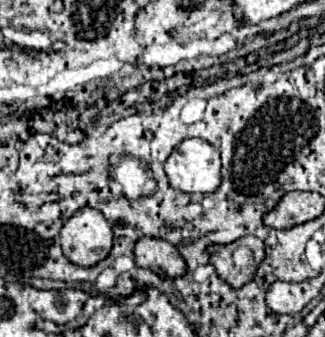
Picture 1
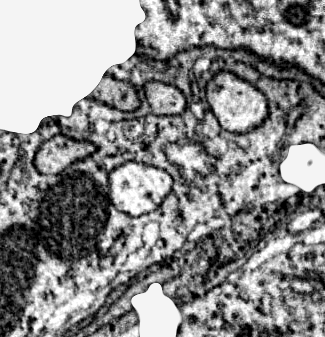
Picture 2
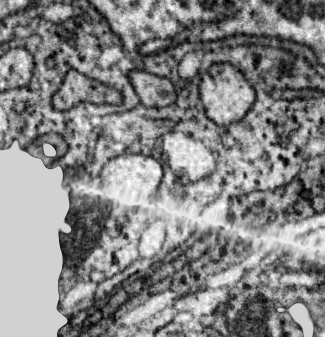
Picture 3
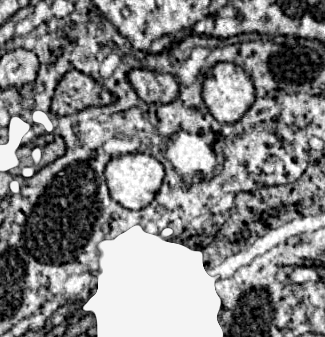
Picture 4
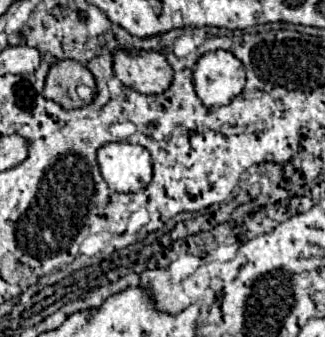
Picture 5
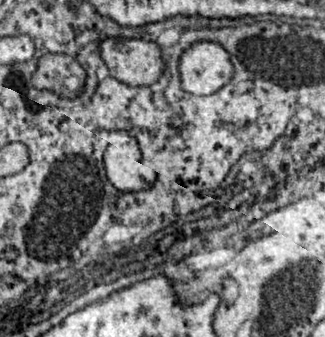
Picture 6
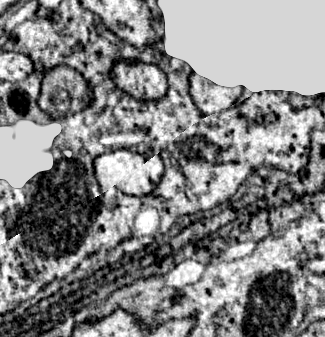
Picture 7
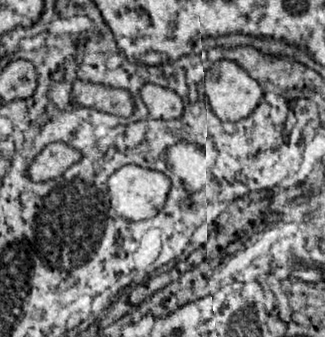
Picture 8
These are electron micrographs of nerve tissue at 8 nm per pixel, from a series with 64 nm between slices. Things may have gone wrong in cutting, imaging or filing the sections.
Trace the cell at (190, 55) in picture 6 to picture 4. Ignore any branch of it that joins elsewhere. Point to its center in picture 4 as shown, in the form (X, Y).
(229, 93)

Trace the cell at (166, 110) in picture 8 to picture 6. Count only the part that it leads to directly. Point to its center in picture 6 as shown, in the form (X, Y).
(136, 63)

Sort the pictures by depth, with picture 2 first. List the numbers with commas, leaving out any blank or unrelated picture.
2, 8, 3, 4, 1, 7, 5, 6

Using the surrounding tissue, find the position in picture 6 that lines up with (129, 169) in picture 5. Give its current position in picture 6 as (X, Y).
(138, 174)

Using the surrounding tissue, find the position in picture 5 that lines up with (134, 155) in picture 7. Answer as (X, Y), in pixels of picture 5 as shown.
(141, 151)

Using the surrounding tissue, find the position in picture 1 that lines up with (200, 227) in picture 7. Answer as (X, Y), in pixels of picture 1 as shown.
(144, 101)

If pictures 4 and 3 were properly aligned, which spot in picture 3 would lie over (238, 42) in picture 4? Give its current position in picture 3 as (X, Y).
(234, 41)

